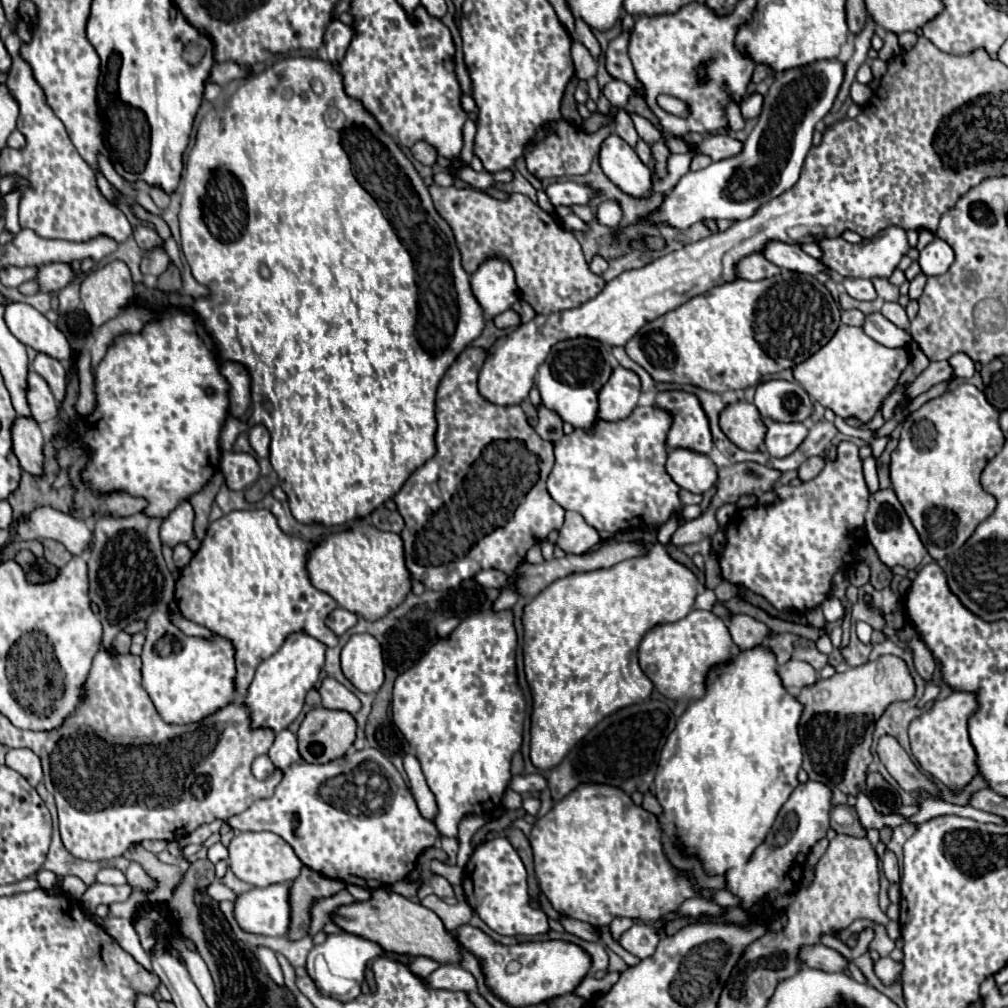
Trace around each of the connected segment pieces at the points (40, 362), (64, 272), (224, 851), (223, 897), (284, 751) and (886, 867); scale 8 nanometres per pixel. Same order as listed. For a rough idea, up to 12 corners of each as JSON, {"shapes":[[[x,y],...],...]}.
{"shapes":[[[37,353],[33,369],[49,383],[55,399],[65,397],[65,367]],[[41,265],[35,283],[43,293],[57,293],[73,279],[69,265]],[[221,842],[212,845],[207,858],[216,864],[228,858],[228,849]],[[219,881],[209,887],[209,897],[217,901],[237,899],[227,885]],[[289,729],[275,735],[269,759],[279,769],[301,761]],[[887,849],[881,863],[887,879],[899,883],[895,853]]]}

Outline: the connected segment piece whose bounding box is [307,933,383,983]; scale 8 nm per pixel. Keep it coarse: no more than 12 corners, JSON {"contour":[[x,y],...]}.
{"contour":[[349,933],[329,935],[309,953],[313,961],[323,951],[341,951],[351,981],[363,981],[367,961],[383,953],[379,943]]}

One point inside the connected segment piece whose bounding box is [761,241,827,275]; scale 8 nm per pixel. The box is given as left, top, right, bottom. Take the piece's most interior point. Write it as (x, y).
(785, 255)

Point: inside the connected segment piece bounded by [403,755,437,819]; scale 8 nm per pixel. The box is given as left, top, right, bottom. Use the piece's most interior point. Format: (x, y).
(422, 793)

